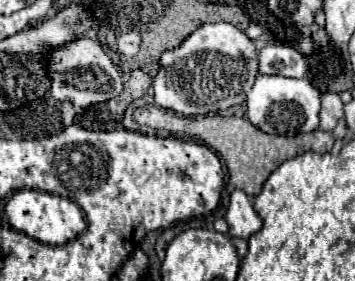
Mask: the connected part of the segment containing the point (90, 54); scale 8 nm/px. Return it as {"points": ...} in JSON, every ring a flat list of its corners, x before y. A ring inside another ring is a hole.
{"points":[[78,39,66,43,62,49,52,51,52,59,48,63,48,75,52,77,52,97,58,101,70,101,76,109,86,109,88,105,108,101,122,93,122,75,104,53,102,45,92,39]]}

